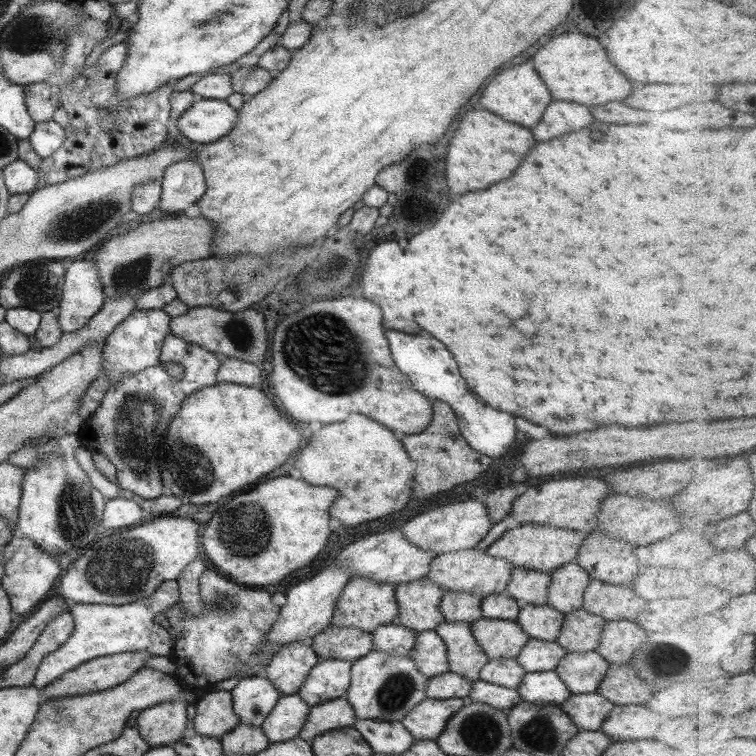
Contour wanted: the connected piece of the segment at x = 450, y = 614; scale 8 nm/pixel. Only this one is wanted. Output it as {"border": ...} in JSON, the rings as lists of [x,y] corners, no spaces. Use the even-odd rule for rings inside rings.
{"border":[[[446,590],[441,597],[439,611],[447,622],[475,622],[482,617],[480,611],[480,596],[467,591]]]}

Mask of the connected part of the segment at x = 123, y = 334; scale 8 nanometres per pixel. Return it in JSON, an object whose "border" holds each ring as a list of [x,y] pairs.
{"border":[[[133,310],[106,336],[101,349],[100,374],[109,379],[109,388],[116,386],[125,376],[142,372],[145,368],[158,365],[159,351],[163,339],[170,334],[170,318],[161,310]]]}

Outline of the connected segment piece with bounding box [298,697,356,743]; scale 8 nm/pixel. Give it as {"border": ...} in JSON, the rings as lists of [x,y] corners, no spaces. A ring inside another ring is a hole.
{"border":[[[345,697],[322,702],[309,709],[305,724],[298,737],[311,742],[313,737],[333,729],[351,727],[356,721],[353,709]]]}

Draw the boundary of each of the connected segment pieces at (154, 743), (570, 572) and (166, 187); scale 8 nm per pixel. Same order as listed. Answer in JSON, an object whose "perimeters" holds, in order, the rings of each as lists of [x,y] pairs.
{"perimeters":[[[[161,701],[137,713],[136,730],[149,748],[170,746],[185,736],[185,701]]],[[[576,562],[565,563],[550,573],[546,604],[567,614],[582,608],[582,596],[590,581],[589,575]]],[[[181,160],[165,167],[158,207],[169,214],[191,213],[195,202],[205,193],[205,178],[194,160]]]]}

